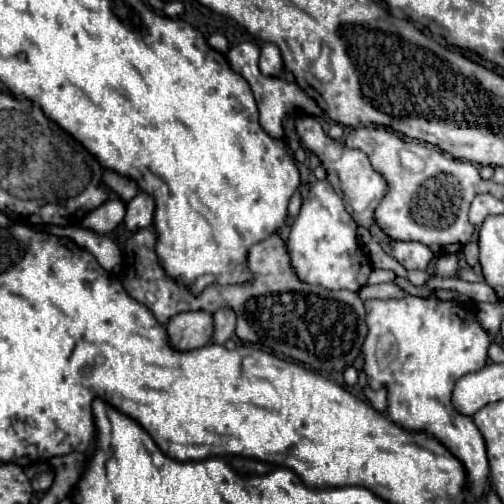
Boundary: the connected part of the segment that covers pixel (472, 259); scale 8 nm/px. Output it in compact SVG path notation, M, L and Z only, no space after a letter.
M466 243L466 247L462 249L462 253L464 253L464 259L466 259L466 263L470 265L470 267L476 267L478 265L478 245L476 243Z

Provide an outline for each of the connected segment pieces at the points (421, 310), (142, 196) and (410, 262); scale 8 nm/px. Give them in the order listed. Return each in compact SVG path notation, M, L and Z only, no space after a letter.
M406 295L404 299L372 299L364 305L370 327L362 347L364 373L374 391L386 389L388 419L406 427L406 431L426 431L446 443L466 467L468 495L480 499L488 483L486 445L472 419L454 411L450 395L462 375L480 371L486 365L490 333L474 321L472 307L466 309L456 301Z
M138 193L128 205L126 205L126 217L124 217L124 225L130 231L138 231L138 229L146 229L152 225L154 219L154 201L150 195L146 193Z
M392 241L392 255L394 259L408 271L412 269L428 269L428 265L436 259L436 255L422 243L404 243L404 241Z

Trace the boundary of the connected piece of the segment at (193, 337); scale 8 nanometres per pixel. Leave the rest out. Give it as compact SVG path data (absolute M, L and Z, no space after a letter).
M206 311L178 313L166 325L170 347L176 351L192 351L210 343L212 337L212 315Z

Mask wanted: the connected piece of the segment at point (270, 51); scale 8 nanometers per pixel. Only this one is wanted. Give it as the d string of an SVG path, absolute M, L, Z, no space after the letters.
M264 43L260 51L260 71L264 75L278 75L282 69L284 69L284 63L278 47L274 47L272 43Z

